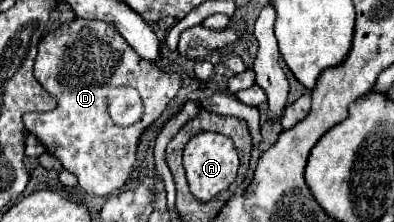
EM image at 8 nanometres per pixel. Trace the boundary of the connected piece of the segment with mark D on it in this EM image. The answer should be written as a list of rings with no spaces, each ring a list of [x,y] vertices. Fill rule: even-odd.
[[[80,18],[62,24],[58,30],[40,40],[34,76],[40,86],[58,100],[58,106],[46,114],[24,114],[26,130],[60,160],[64,170],[78,178],[78,186],[84,192],[104,198],[126,184],[136,162],[140,134],[162,114],[182,86],[180,74],[166,72],[156,62],[140,58],[112,24]],[[122,80],[142,92],[140,98],[144,104],[142,118],[124,128],[112,122],[106,106],[108,90]]]

